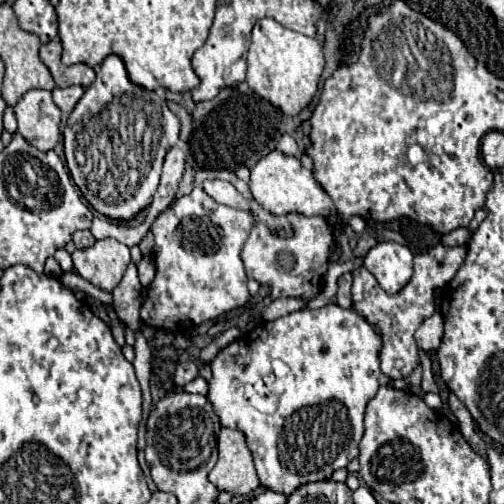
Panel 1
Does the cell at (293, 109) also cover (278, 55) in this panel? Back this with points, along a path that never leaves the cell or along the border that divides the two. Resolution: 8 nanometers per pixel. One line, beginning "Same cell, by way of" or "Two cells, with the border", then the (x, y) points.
Same cell, by way of (293, 72)

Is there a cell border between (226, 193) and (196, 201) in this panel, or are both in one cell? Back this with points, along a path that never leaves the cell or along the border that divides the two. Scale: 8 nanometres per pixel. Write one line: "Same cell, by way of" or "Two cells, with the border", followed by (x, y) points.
Two cells, with the border (244, 245), (253, 227), (252, 214), (218, 203), (206, 193), (206, 190), (203, 188), (203, 182), (212, 179), (230, 182), (248, 201), (253, 200)

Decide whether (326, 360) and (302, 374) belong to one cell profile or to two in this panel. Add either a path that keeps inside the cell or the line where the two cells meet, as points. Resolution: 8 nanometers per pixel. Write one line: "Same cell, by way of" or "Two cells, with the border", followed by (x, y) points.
Same cell, by way of (313, 368)

